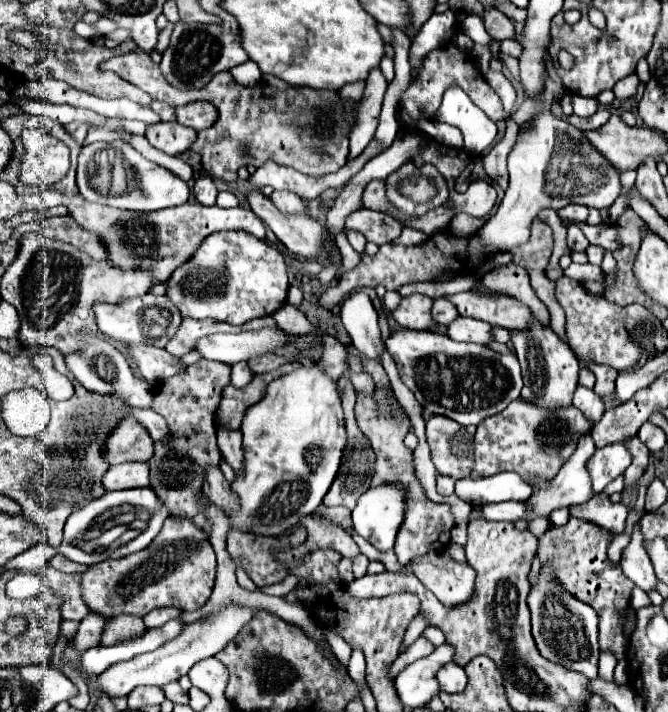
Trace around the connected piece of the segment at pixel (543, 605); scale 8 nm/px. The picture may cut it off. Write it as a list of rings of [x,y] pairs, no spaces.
[[[544,564],[538,572],[536,586],[530,588],[528,608],[532,612],[532,636],[538,652],[556,664],[562,664],[568,670],[582,672],[588,678],[598,674],[598,616],[592,606],[576,600],[570,592],[564,592],[564,586],[556,580],[552,566]]]

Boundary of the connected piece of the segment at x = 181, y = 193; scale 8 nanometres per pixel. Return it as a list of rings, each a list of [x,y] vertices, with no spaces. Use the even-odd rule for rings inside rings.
[[[118,142],[118,148],[124,154],[126,162],[134,170],[136,186],[134,186],[134,190],[130,190],[130,192],[120,194],[118,198],[114,198],[114,202],[110,202],[112,206],[136,210],[136,212],[152,212],[152,210],[162,210],[162,208],[170,208],[170,206],[180,206],[180,204],[184,204],[188,200],[190,188],[188,188],[188,184],[180,176],[176,176],[174,172],[166,170],[164,166],[158,166],[158,164],[146,160],[138,150],[134,150],[132,146],[128,146],[124,142]]]

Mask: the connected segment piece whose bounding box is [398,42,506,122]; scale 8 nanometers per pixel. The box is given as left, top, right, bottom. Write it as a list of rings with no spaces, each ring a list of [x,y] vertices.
[[[450,42],[450,44],[444,44],[444,46],[436,48],[436,50],[432,50],[432,52],[424,58],[422,66],[420,66],[418,72],[416,72],[416,80],[412,78],[410,88],[402,94],[402,98],[400,98],[398,104],[400,104],[412,118],[420,118],[420,116],[422,116],[422,118],[426,118],[426,120],[432,120],[434,114],[436,114],[436,110],[440,108],[440,102],[442,102],[442,96],[444,96],[446,88],[450,88],[450,86],[462,88],[462,90],[470,96],[472,102],[478,102],[478,108],[484,110],[490,120],[494,120],[494,122],[506,120],[506,112],[504,112],[504,108],[502,108],[502,102],[500,102],[498,94],[496,94],[496,92],[492,90],[492,86],[482,78],[482,74],[480,74],[480,70],[476,68],[474,60],[472,60],[472,64],[470,64],[470,56],[464,54],[464,52],[460,52],[452,42]]]

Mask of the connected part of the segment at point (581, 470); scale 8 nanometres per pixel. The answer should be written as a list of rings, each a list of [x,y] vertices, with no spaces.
[[[586,432],[580,438],[576,452],[566,460],[564,468],[560,468],[560,472],[552,480],[552,486],[548,490],[536,492],[530,498],[530,506],[538,516],[548,516],[558,506],[584,504],[590,496],[594,496],[586,468],[586,462],[592,458],[592,452],[596,452],[596,444],[590,432]]]

